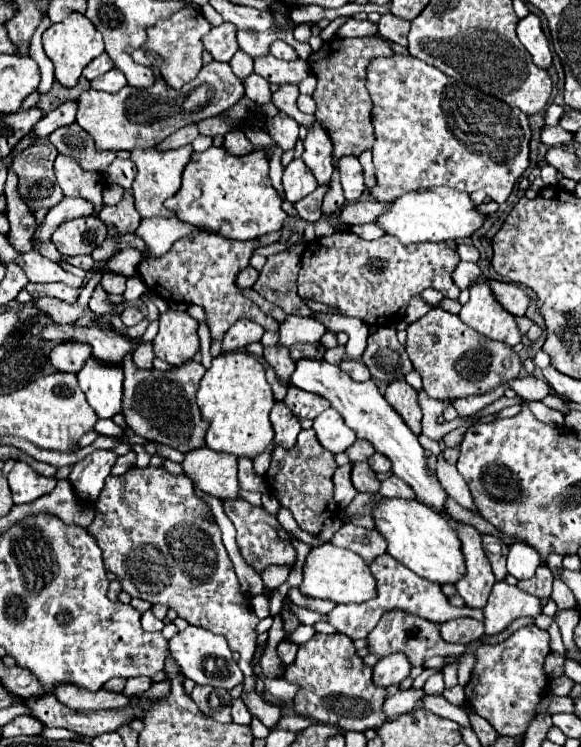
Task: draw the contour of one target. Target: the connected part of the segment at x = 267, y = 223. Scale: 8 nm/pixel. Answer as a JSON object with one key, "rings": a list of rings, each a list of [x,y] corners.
{"rings":[[[211,147],[195,153],[183,171],[181,189],[169,197],[167,207],[185,223],[191,223],[225,239],[249,241],[281,229],[287,213],[281,209],[283,199],[271,185],[265,151],[231,155],[225,147]]]}

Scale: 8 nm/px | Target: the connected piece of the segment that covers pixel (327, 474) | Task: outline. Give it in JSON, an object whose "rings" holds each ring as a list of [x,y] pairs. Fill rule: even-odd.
{"rings":[[[307,429],[299,433],[293,449],[283,447],[273,449],[265,481],[269,485],[271,495],[277,497],[279,503],[293,513],[299,527],[311,535],[317,535],[323,527],[323,521],[337,517],[339,513],[339,507],[333,501],[333,483],[331,483],[331,475],[335,473],[335,469],[337,463],[333,459],[333,453],[329,453],[319,445],[313,429]]]}

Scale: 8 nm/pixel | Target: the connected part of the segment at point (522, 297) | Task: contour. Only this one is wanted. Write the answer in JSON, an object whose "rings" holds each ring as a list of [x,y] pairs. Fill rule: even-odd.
{"rings":[[[487,279],[487,285],[489,285],[495,301],[499,301],[511,315],[525,315],[527,305],[529,305],[529,297],[519,285],[495,281],[495,279]]]}

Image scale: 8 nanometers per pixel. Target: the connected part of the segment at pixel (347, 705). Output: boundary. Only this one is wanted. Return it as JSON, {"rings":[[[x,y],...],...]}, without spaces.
{"rings":[[[315,633],[307,643],[299,645],[297,657],[285,667],[283,679],[299,687],[293,699],[293,711],[301,717],[315,723],[335,725],[343,731],[379,729],[385,723],[385,715],[381,711],[385,689],[373,685],[371,667],[357,657],[353,641],[341,633]]]}

